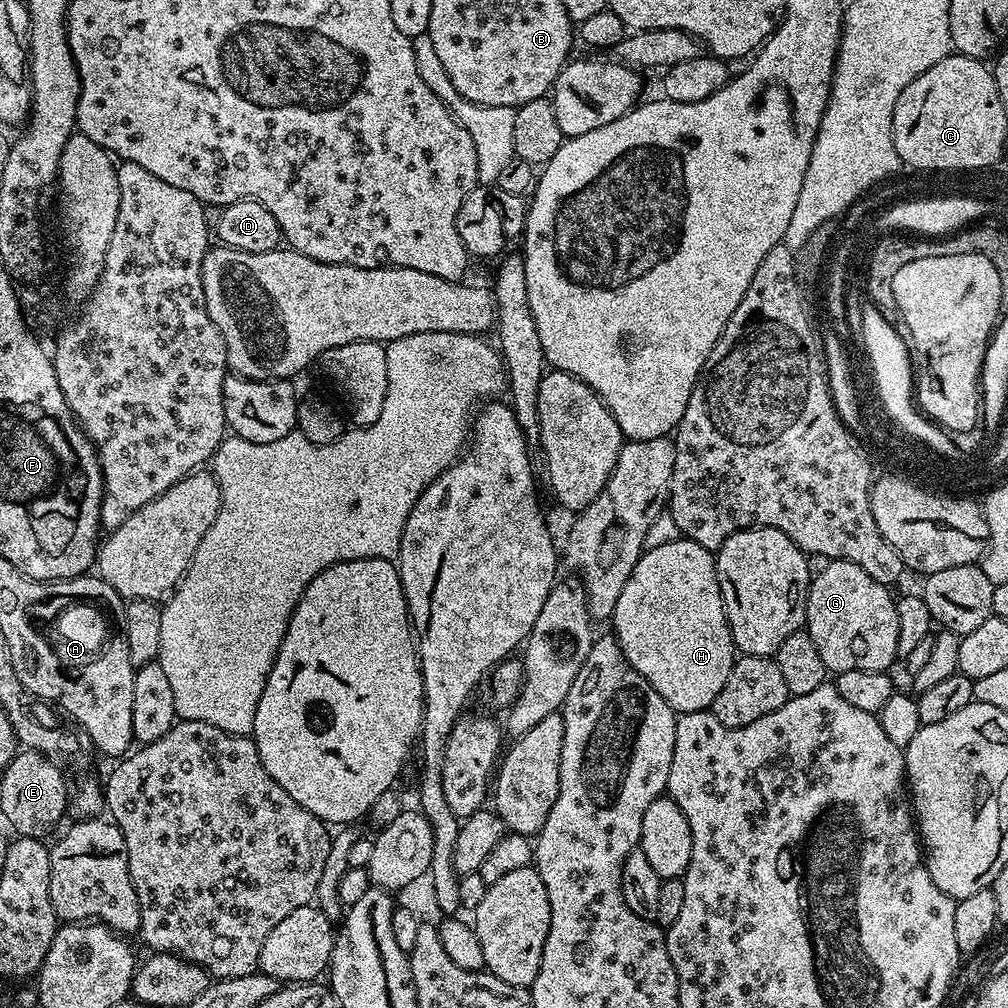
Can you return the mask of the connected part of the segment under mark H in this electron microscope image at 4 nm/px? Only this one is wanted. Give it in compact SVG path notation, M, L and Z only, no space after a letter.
M675 539L657 548L649 547L640 557L630 578L626 578L626 586L622 586L622 594L618 594L618 606L614 606L610 617L610 632L616 637L626 662L662 694L673 712L702 712L711 709L718 690L730 678L734 659L732 631L724 613L713 549L698 546L693 540Z

